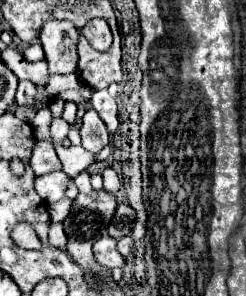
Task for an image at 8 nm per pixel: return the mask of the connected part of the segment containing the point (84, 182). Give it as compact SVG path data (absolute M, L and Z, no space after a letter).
M82 171L76 178L74 178L74 183L80 193L90 194L93 191L90 182L90 174L87 171Z

